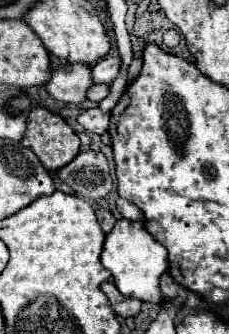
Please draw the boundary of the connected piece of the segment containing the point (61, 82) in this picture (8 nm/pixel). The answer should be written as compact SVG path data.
M65 63L65 65L59 65L59 67L55 67L51 71L51 79L47 81L45 89L57 101L63 101L63 103L83 103L85 101L85 93L87 93L87 89L91 85L93 83L89 83L89 65L85 65L85 63Z

